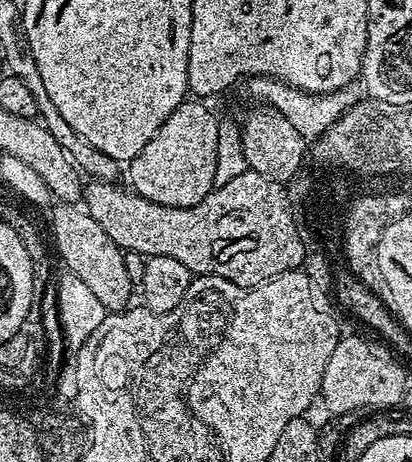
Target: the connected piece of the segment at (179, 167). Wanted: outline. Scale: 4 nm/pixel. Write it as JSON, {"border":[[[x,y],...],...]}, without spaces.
{"border":[[[187,98],[182,101],[168,118],[164,118],[164,126],[152,134],[148,141],[148,146],[136,154],[128,162],[130,168],[129,187],[138,192],[144,198],[152,202],[160,202],[160,206],[172,206],[173,208],[187,208],[196,206],[200,198],[207,196],[215,188],[214,179],[216,178],[216,142],[218,141],[219,117],[214,117],[214,112],[209,108],[209,103],[203,102],[198,98]]]}

